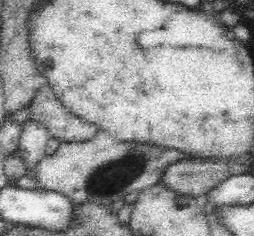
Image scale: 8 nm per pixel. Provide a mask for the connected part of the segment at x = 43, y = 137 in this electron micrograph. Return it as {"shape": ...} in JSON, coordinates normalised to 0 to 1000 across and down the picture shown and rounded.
{"shape":[[[102,504],[87,521],[87,555],[71,606],[71,644],[102,712],[130,716],[146,682],[181,657],[181,606],[201,581],[189,547],[134,504]]]}

